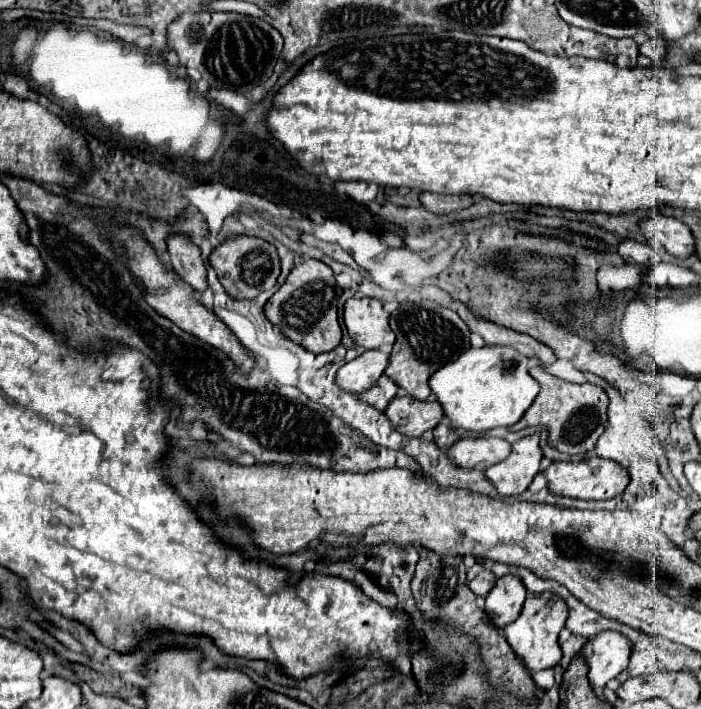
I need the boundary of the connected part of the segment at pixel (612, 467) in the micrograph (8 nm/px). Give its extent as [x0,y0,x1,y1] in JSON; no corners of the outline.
[543,457,629,499]

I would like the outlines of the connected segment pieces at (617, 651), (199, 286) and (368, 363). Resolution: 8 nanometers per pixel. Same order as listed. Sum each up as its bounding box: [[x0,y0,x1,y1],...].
[[581,631,631,687],[167,233,207,293],[337,351,389,393]]

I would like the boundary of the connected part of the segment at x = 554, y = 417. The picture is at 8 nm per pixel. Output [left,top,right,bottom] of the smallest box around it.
[515,367,609,455]

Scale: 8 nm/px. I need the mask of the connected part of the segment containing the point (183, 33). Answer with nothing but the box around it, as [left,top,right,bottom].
[169,13,281,93]

